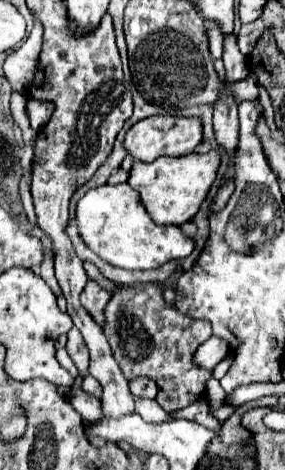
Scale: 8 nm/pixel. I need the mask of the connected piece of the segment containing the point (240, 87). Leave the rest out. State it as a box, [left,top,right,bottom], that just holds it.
[229,73,257,103]

